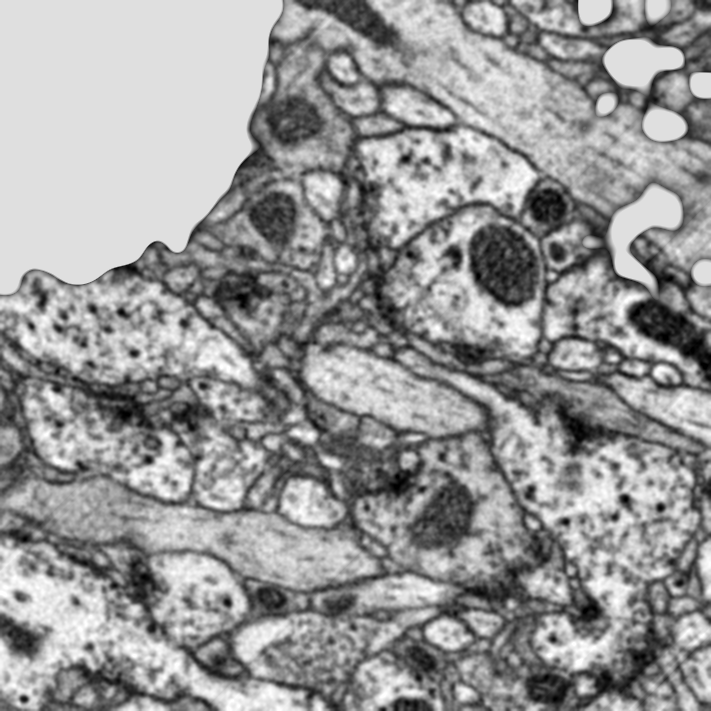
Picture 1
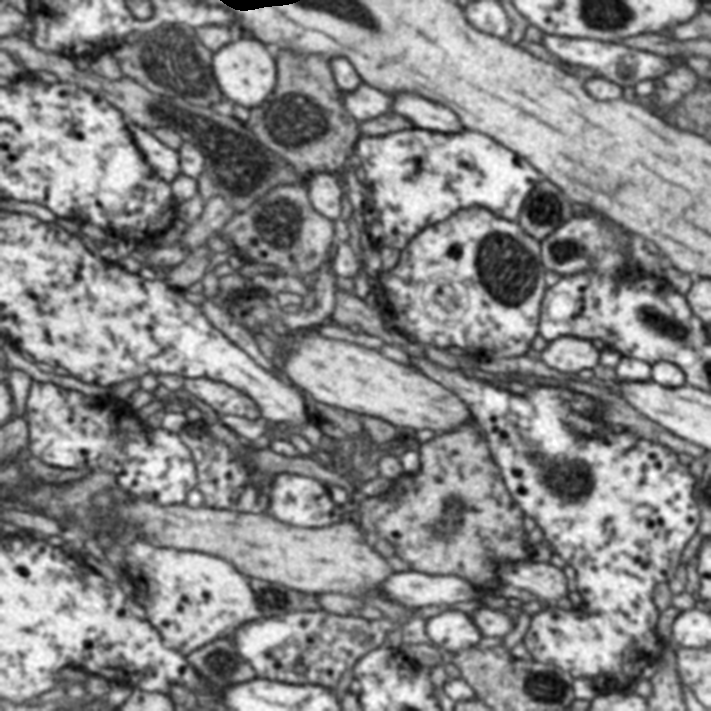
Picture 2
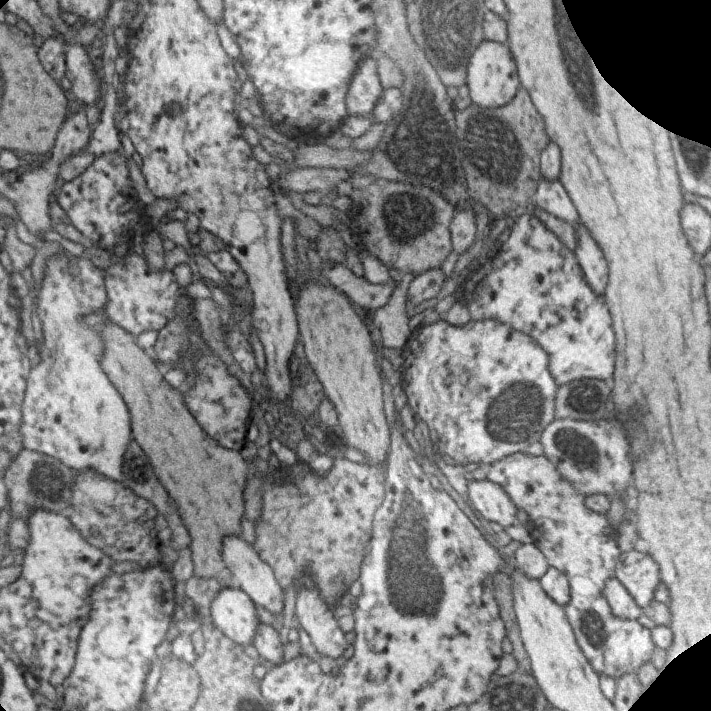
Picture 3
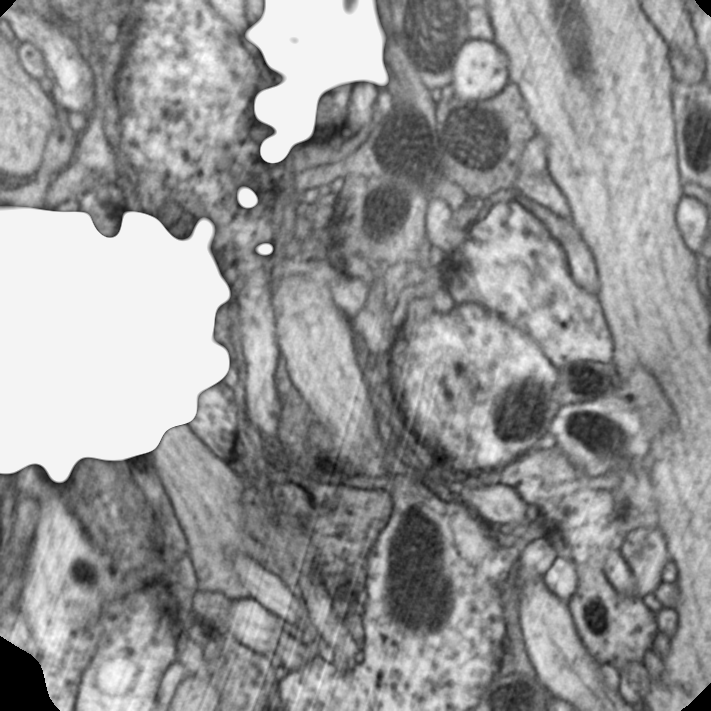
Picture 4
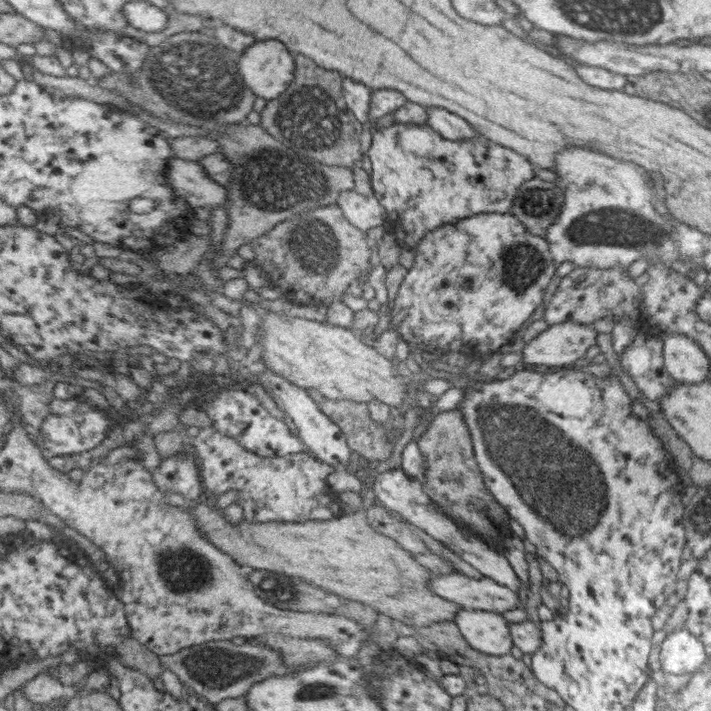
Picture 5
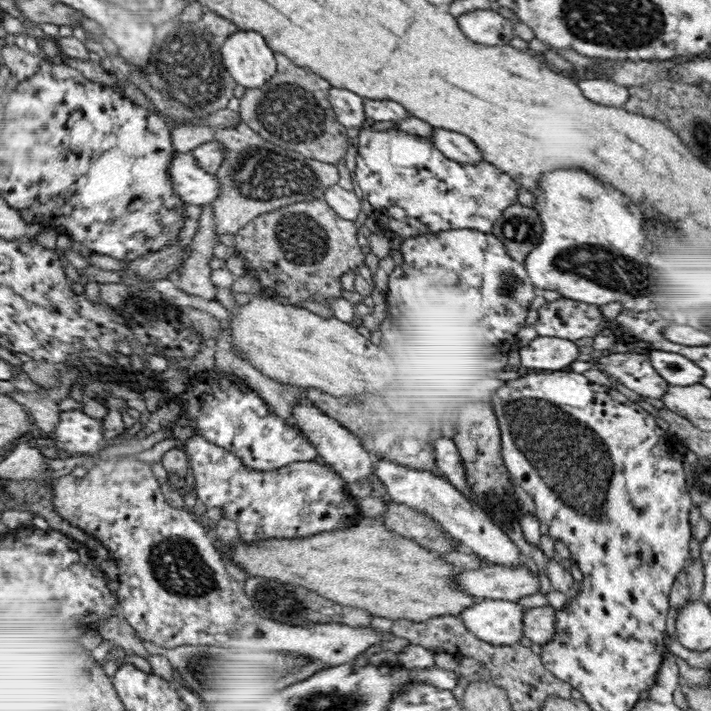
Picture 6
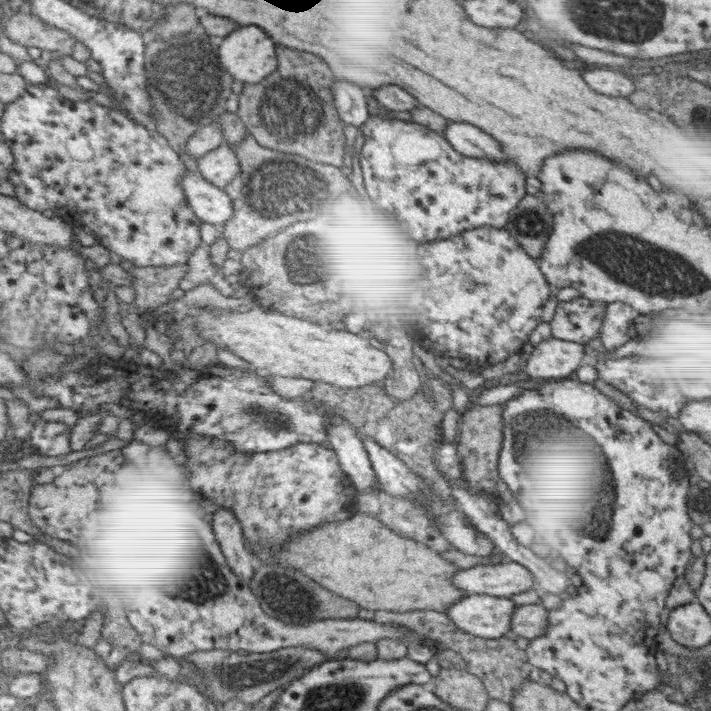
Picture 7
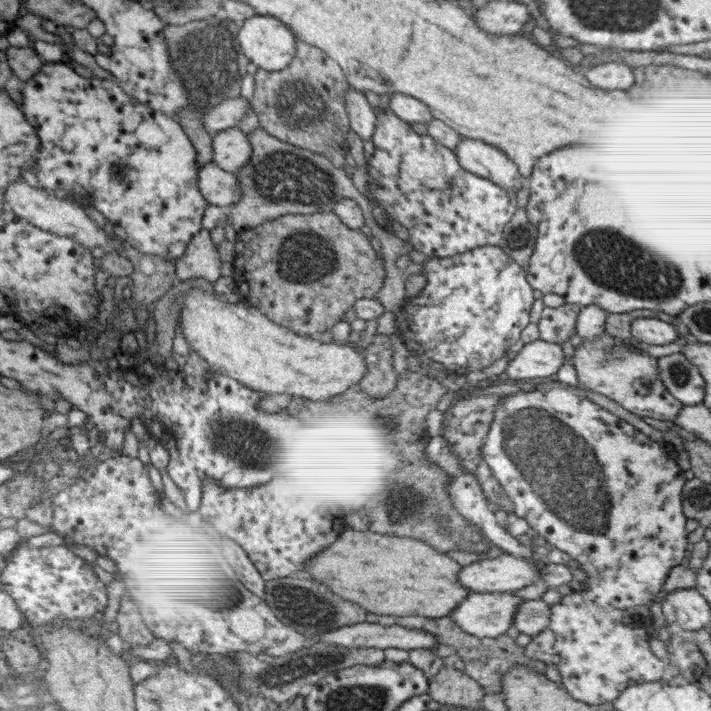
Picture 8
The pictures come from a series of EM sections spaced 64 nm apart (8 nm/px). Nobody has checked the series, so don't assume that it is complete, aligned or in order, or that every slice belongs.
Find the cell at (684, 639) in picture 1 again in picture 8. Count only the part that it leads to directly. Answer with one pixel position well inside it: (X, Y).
(687, 608)

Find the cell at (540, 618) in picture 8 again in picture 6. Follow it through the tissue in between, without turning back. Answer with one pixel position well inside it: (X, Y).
(539, 625)

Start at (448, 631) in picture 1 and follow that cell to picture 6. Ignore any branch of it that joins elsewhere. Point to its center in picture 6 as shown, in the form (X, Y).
(498, 623)

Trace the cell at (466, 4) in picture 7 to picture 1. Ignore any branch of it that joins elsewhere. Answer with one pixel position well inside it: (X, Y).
(485, 17)

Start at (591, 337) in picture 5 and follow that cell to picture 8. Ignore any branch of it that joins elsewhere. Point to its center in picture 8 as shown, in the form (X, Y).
(540, 360)

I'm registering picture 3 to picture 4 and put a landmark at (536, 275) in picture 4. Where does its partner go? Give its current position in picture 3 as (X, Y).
(552, 291)

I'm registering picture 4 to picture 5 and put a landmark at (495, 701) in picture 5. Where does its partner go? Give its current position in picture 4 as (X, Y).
(219, 687)

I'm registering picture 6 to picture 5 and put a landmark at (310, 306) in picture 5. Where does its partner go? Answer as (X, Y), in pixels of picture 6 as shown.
(301, 296)

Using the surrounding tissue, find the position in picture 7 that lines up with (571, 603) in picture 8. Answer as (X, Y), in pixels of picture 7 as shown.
(574, 611)

